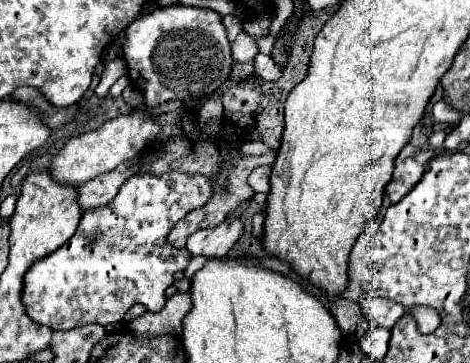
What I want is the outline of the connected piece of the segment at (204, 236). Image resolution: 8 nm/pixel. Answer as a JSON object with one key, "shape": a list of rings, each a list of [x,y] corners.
{"shape":[[[226,218],[216,228],[206,228],[194,232],[188,238],[188,252],[192,256],[210,256],[210,258],[224,258],[228,250],[240,240],[244,234],[244,224],[240,218]]]}

